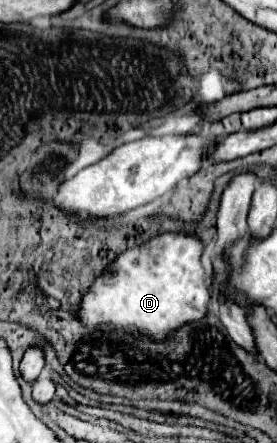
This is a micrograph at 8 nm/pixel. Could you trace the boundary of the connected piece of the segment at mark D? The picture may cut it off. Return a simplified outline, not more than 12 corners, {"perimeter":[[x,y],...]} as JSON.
{"perimeter":[[161,234],[83,296],[87,326],[163,340],[207,314],[203,242]]}

